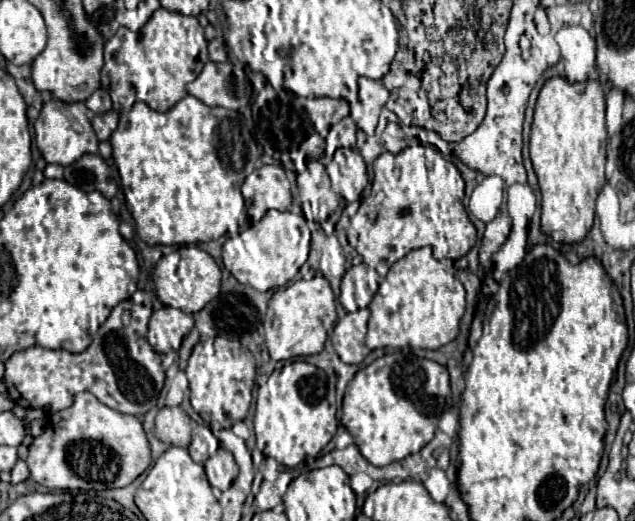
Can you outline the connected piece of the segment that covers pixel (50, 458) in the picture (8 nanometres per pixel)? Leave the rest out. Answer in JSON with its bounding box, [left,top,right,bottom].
[28,392,150,490]

